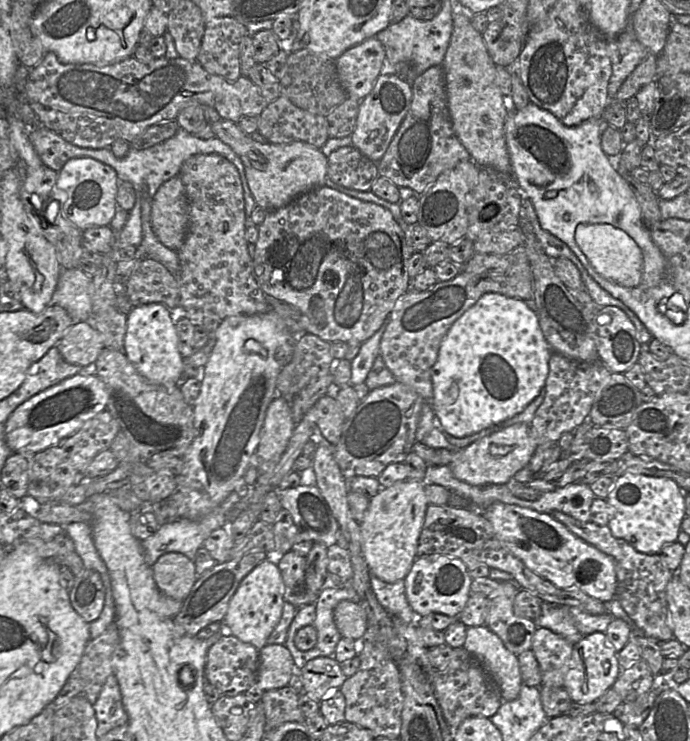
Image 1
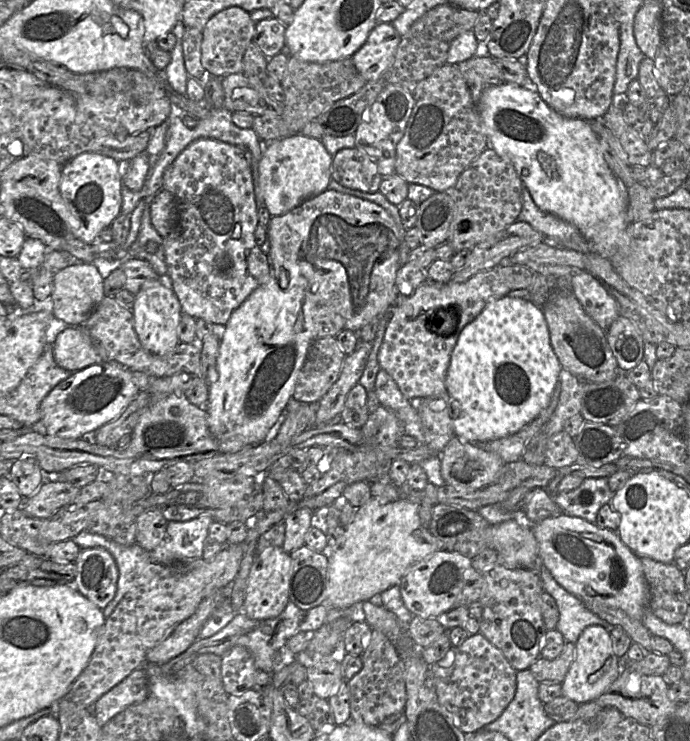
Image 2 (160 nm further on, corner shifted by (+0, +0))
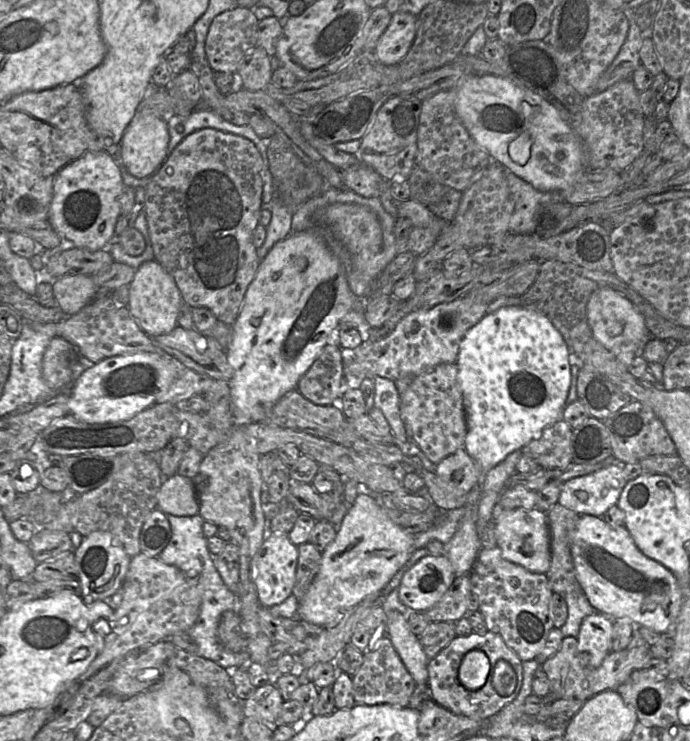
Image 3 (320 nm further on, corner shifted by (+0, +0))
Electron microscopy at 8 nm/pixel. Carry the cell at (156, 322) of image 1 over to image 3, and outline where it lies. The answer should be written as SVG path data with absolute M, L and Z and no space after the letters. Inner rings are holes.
M155 259L144 262L136 269L129 284L129 292L129 311L148 336L170 333L178 325L177 318L182 305L181 293L174 278Z

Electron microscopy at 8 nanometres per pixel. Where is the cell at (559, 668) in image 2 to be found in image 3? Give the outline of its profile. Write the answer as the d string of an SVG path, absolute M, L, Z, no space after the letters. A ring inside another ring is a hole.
M572 636L564 637L559 650L540 667L546 673L550 684L551 693L555 693L558 699L578 699L587 701L593 696L606 691L616 690L621 684L631 677L633 671L643 669L649 660L653 658L650 646L637 649L628 648L621 651L611 651L598 668L590 668L582 665L578 650L578 639Z

